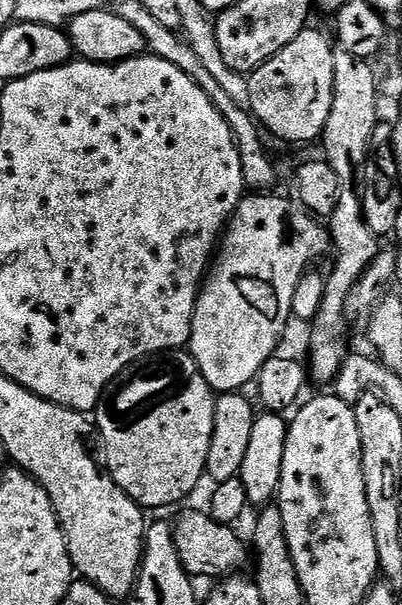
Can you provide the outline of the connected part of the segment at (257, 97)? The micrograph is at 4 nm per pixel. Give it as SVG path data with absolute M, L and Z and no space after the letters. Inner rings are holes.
M307 29L300 32L288 45L284 45L280 53L276 53L254 71L249 72L250 102L248 107L255 120L267 132L270 130L276 138L283 139L286 143L310 143L313 139L314 142L321 140L322 130L328 121L328 113L332 113L334 100L334 48L335 44L331 36L329 39L322 31Z

